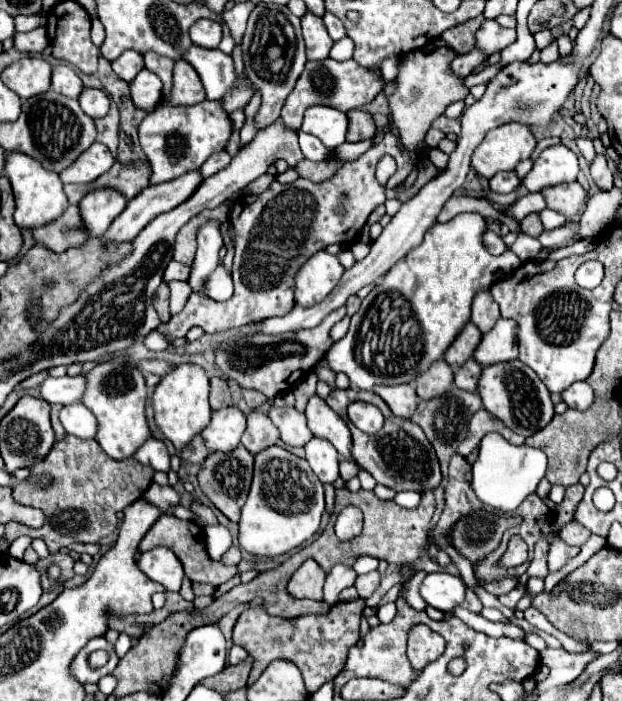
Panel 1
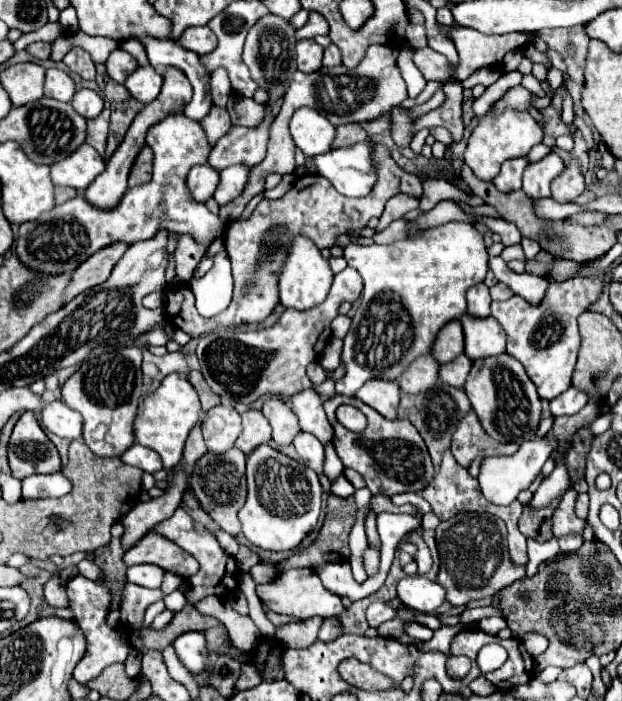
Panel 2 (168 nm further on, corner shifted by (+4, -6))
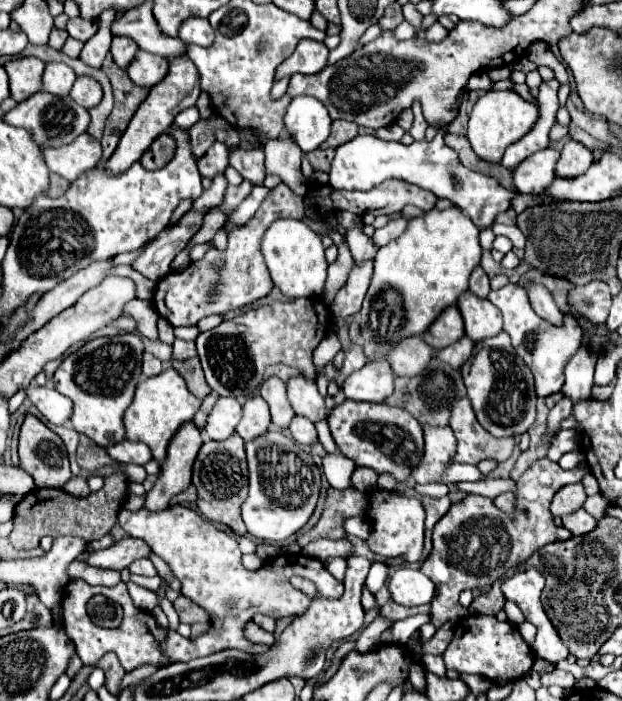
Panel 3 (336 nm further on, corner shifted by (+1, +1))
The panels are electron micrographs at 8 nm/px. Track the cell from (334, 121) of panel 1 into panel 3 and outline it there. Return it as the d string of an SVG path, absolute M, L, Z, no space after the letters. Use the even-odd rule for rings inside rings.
M297 96L287 106L283 124L293 142L303 152L311 152L327 140L331 118L327 114L327 108L317 98Z

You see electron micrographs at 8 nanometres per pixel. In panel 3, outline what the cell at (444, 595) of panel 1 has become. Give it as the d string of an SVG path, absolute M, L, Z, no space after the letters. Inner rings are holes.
M399 568L389 576L387 582L391 600L401 606L421 606L429 604L435 594L435 584L415 568Z

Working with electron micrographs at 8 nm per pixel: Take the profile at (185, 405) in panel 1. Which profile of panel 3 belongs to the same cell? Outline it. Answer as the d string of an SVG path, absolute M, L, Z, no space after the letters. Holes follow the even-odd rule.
M175 368L163 370L161 374L151 376L151 378L143 378L137 384L133 402L129 404L129 408L123 414L125 438L147 444L151 448L153 460L157 460L161 464L165 460L165 456L167 456L167 444L169 444L169 440L173 438L173 434L177 432L177 428L181 424L193 420L193 414L197 412L199 406L201 406L201 400L195 398L187 390L185 380L177 374Z

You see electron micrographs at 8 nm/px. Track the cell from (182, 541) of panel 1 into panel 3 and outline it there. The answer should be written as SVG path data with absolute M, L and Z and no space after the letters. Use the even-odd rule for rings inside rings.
M129 536L129 538L123 538L123 540L115 542L113 546L105 548L105 550L91 552L89 558L87 558L87 564L95 566L95 568L101 568L101 570L117 570L117 572L121 572L131 562L135 562L139 558L147 558L149 552L151 550L143 540Z

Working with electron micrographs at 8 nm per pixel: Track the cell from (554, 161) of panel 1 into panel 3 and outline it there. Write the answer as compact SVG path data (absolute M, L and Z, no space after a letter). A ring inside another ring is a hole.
M545 148L529 158L525 162L519 162L517 168L511 170L513 174L513 186L521 194L541 194L553 178L555 178L555 162L559 158L559 152L553 148Z

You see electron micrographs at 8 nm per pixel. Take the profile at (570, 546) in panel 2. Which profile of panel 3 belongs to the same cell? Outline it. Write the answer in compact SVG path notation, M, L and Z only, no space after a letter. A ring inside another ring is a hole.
M579 508L577 512L573 512L573 514L569 514L569 516L561 518L561 520L563 520L563 526L567 530L571 530L575 536L587 534L587 532L595 530L595 526L597 526L597 520L591 514L587 514L583 508Z

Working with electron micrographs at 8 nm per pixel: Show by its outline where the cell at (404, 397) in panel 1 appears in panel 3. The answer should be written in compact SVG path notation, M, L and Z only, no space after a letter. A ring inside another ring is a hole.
M369 362L341 384L345 398L357 402L385 402L393 392L393 370L389 362Z

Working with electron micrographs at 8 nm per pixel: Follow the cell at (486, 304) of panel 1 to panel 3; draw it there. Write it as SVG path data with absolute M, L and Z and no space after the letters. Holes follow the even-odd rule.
M477 266L473 272L471 272L471 278L469 278L469 290L473 294L477 294L479 298L487 298L491 288L489 288L489 276L483 272L481 266Z

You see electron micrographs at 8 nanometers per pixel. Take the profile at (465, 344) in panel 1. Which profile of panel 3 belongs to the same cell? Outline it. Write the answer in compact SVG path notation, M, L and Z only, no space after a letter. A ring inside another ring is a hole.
M453 304L453 306L447 306L439 314L439 318L433 322L433 326L429 326L429 330L425 330L423 340L431 348L441 350L441 348L447 348L453 342L457 342L457 338L461 338L463 334L465 334L463 332L463 318L461 318L459 308Z

